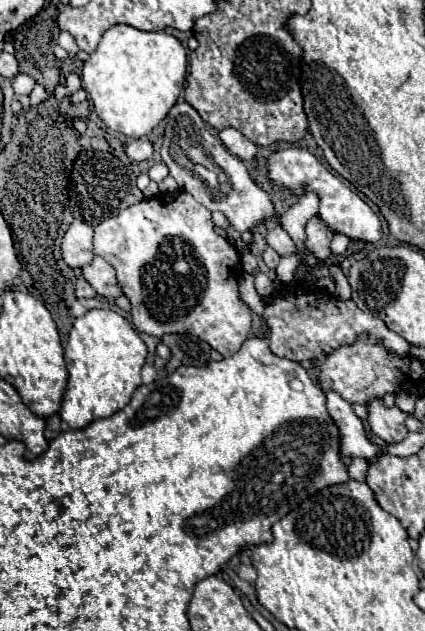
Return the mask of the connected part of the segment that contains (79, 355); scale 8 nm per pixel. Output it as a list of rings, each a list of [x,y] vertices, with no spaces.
[[[92,309],[76,319],[64,349],[68,385],[60,405],[60,417],[70,429],[82,429],[92,419],[104,419],[124,409],[132,393],[142,385],[140,371],[146,363],[148,347],[132,325],[110,309]]]

